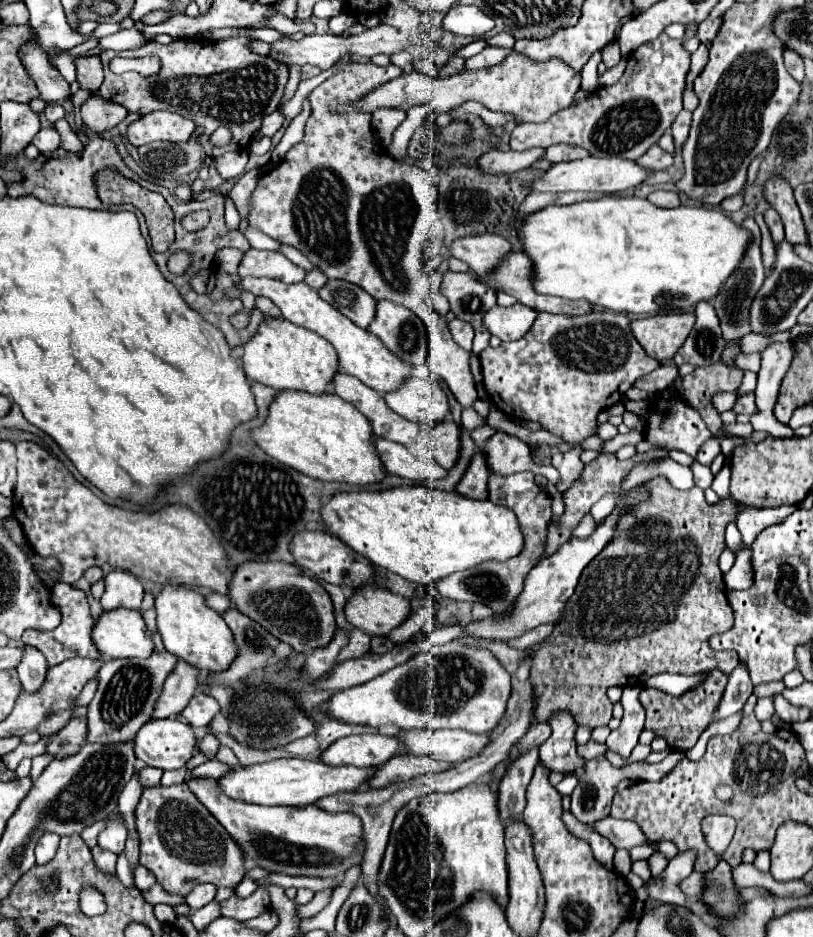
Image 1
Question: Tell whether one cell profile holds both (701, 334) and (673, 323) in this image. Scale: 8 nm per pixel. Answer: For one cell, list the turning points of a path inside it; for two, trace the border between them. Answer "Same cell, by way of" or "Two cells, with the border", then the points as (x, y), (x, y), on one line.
Two cells, with the border (672, 361), (677, 350), (685, 343), (693, 326), (696, 324), (696, 314), (693, 311)

